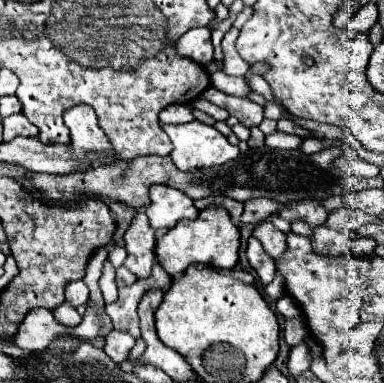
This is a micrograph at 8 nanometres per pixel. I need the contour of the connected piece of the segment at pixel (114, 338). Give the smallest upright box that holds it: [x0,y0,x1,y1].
[106,330,136,362]

